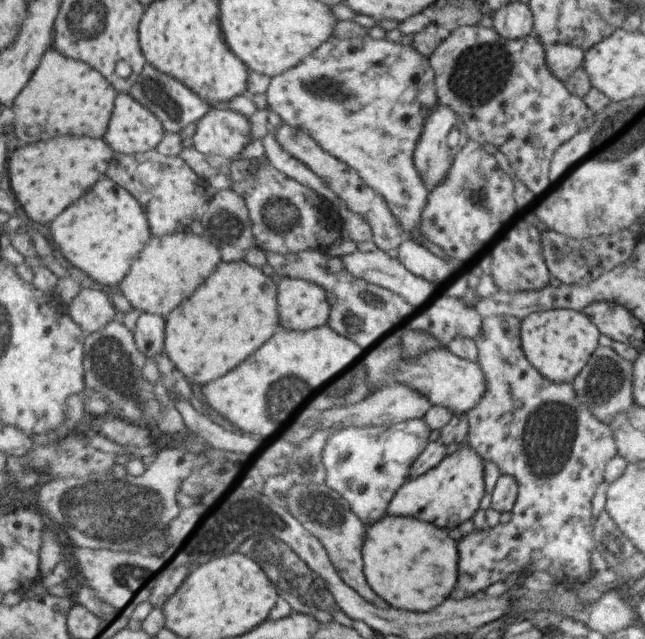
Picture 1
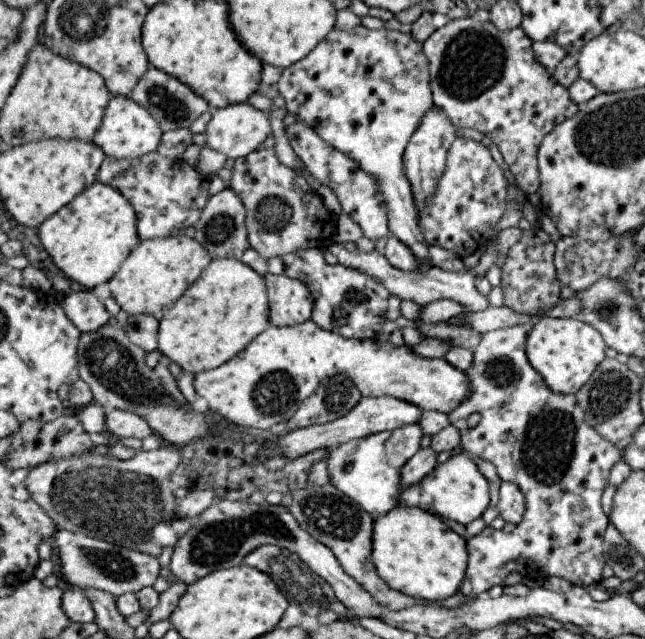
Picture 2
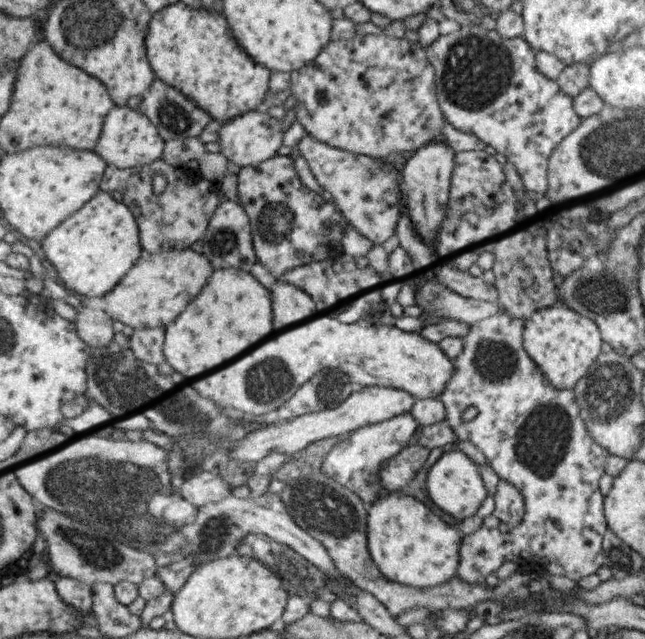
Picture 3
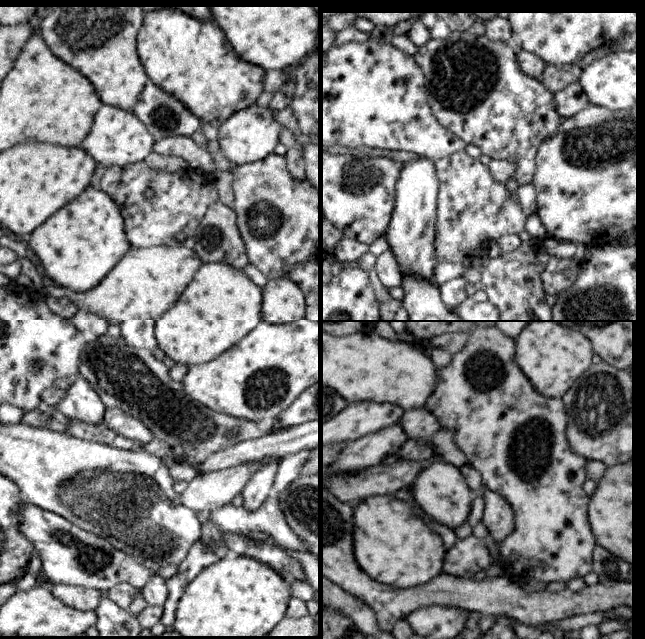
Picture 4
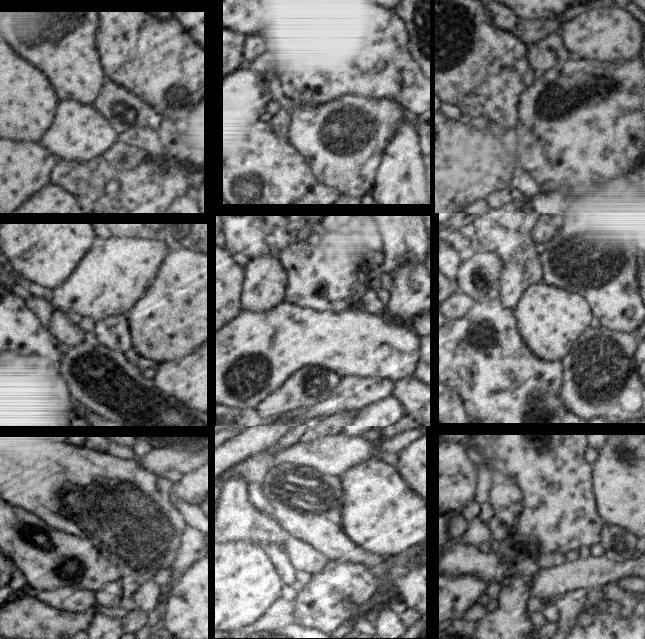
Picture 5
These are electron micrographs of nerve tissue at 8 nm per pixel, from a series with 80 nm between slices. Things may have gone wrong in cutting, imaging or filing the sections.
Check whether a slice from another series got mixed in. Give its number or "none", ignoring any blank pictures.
none

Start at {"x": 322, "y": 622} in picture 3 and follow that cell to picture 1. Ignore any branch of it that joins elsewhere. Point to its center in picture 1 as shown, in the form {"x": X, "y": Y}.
{"x": 333, "y": 636}

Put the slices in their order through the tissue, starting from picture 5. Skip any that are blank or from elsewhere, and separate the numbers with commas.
5, 4, 3, 2, 1

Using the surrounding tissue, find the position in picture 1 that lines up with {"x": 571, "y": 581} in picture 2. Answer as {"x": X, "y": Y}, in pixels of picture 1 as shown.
{"x": 561, "y": 575}

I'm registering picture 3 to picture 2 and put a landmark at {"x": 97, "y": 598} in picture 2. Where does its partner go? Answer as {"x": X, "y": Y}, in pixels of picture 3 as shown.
{"x": 93, "y": 588}

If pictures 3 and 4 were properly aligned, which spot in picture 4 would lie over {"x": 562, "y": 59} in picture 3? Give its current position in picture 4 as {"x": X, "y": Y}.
{"x": 548, "y": 60}

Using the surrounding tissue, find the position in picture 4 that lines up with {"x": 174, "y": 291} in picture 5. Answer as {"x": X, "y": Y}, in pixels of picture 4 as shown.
{"x": 202, "y": 302}

